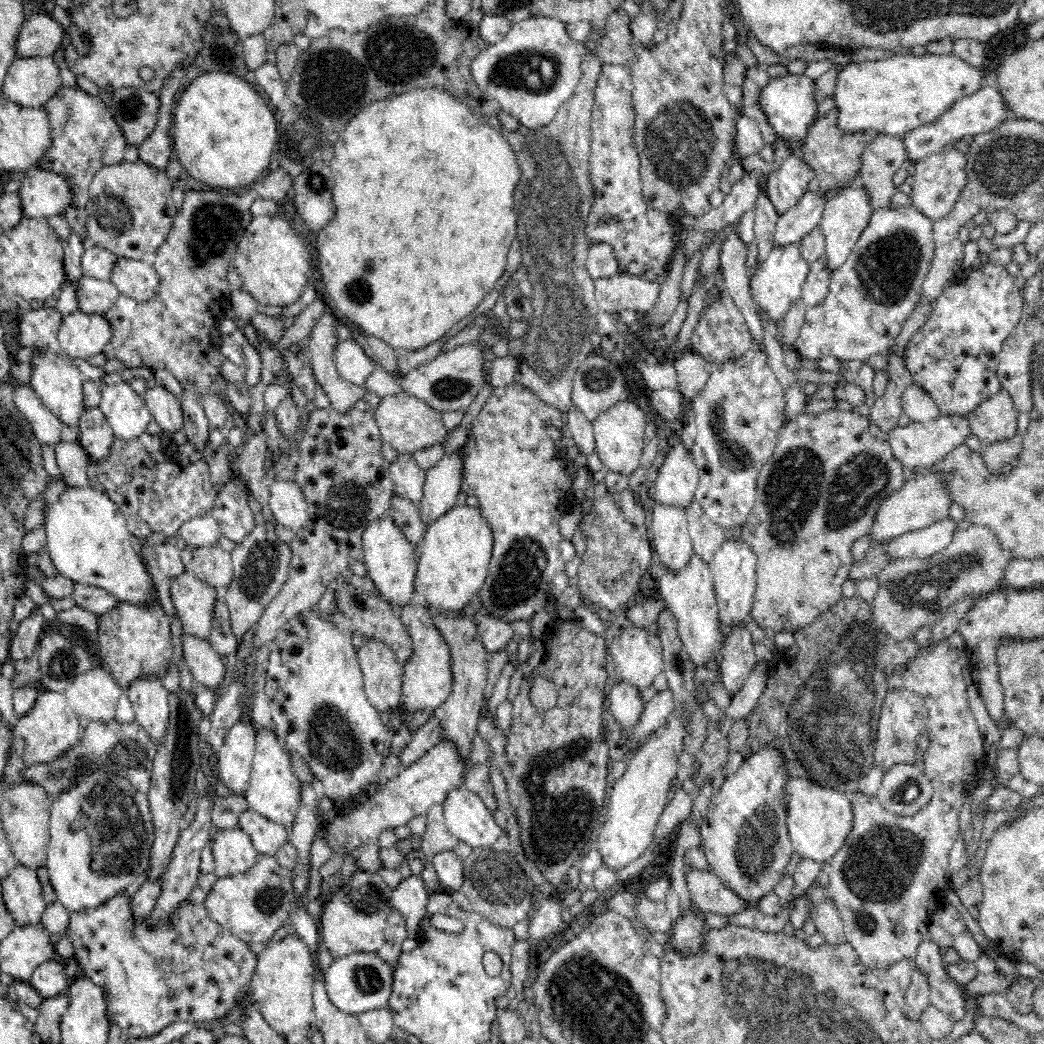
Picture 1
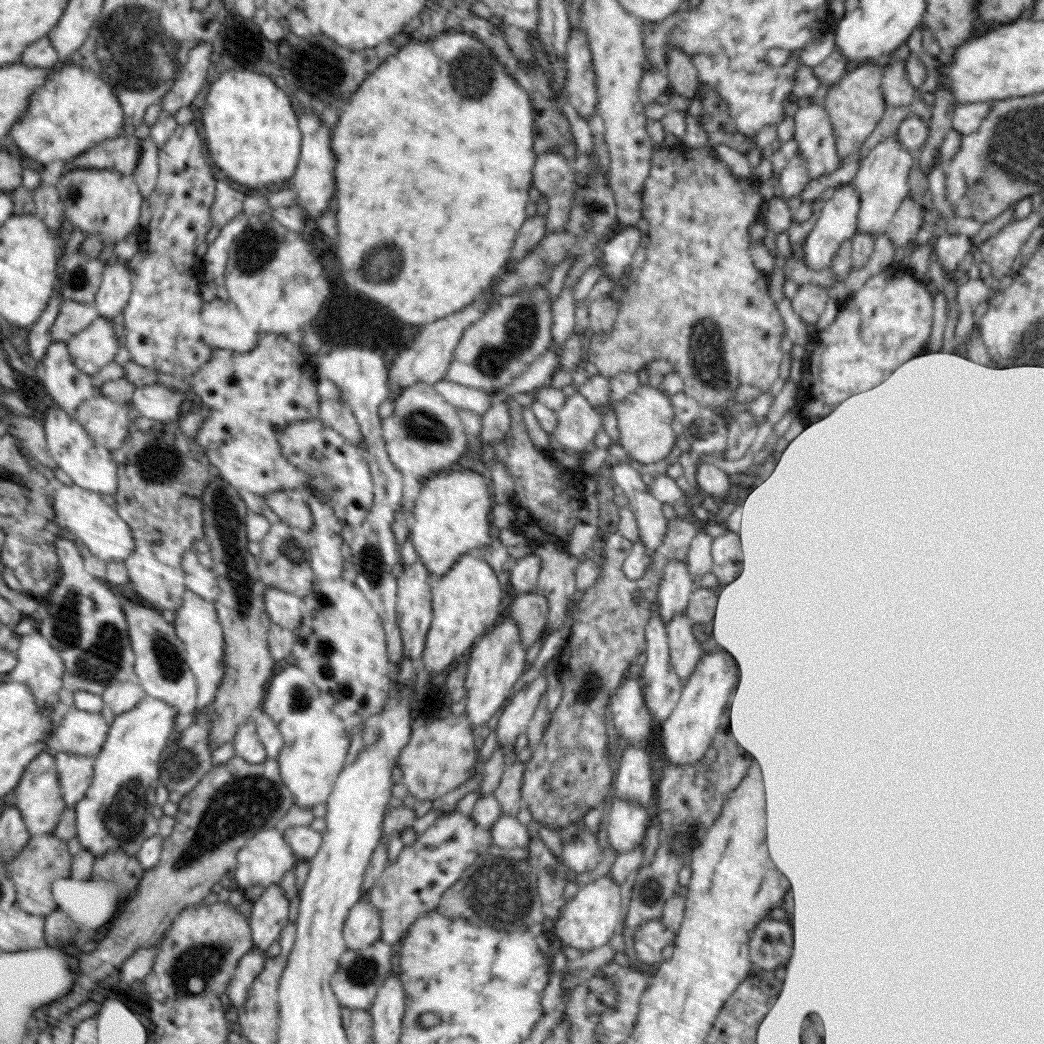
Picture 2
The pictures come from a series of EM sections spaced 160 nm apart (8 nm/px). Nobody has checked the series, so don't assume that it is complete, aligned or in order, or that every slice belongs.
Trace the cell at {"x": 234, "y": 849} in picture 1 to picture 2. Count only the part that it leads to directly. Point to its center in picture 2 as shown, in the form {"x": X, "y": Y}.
{"x": 264, "y": 861}

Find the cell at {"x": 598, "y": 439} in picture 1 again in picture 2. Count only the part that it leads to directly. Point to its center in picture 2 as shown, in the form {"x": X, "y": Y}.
{"x": 645, "y": 421}

